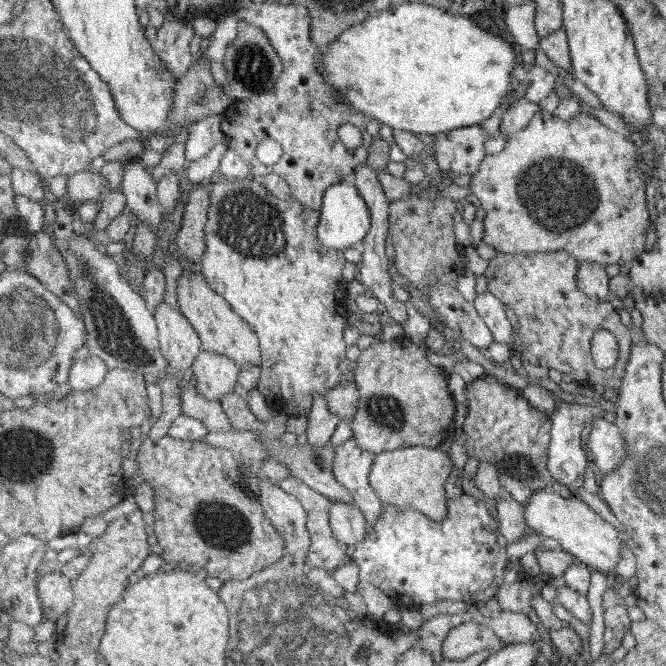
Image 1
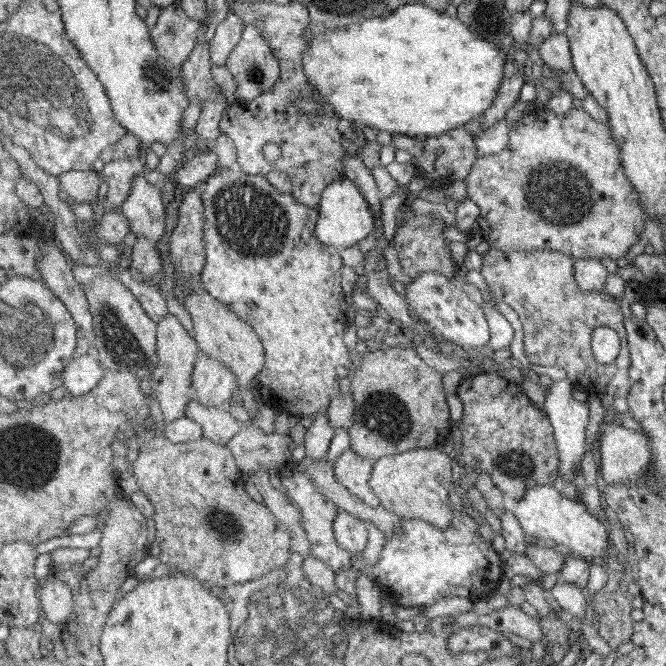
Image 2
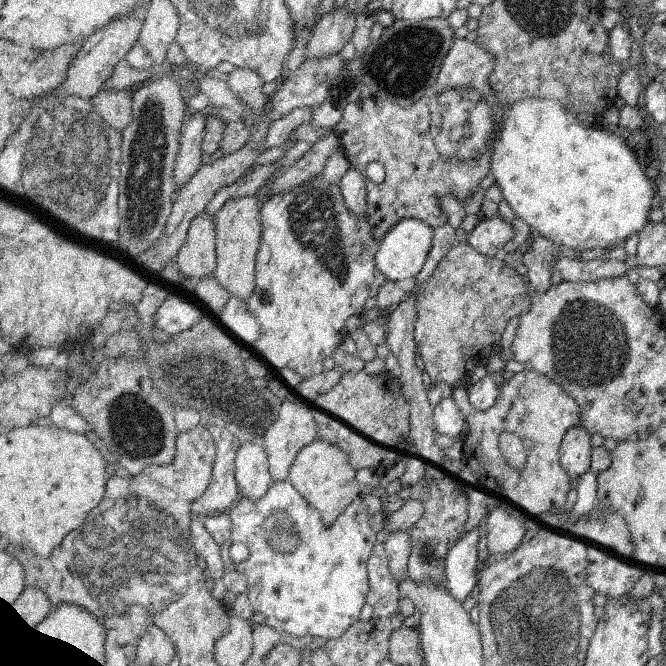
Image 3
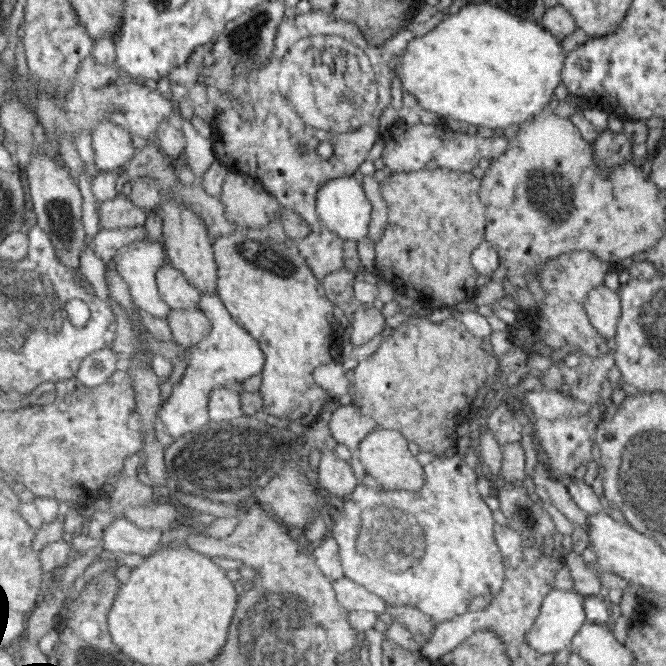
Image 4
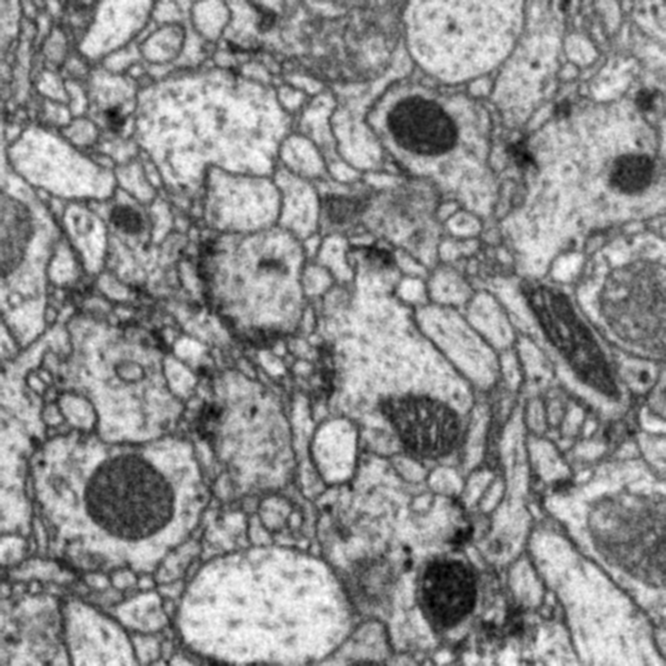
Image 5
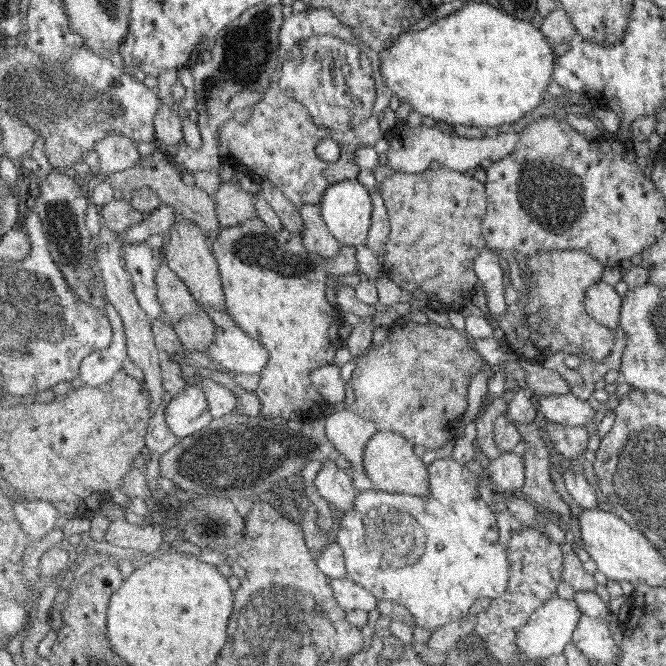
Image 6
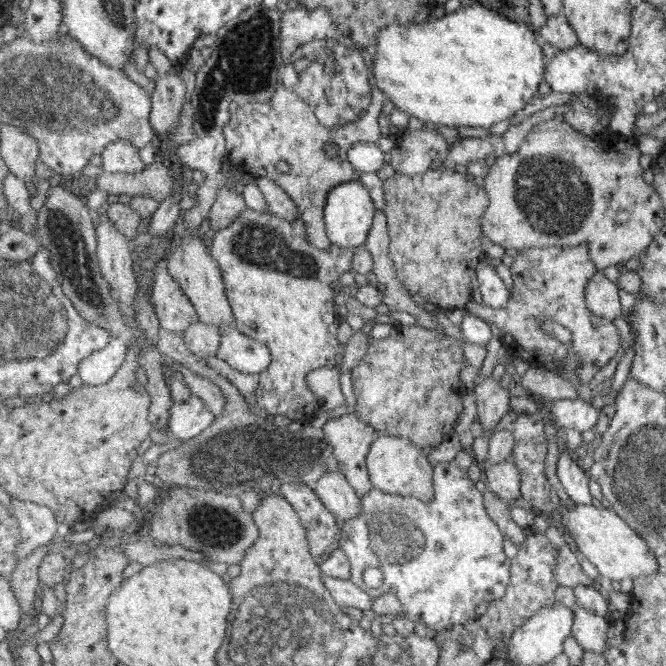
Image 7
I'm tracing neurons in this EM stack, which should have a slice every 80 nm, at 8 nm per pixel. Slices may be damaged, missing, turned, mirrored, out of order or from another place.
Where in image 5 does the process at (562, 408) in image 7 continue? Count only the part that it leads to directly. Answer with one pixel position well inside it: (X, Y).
(62, 271)

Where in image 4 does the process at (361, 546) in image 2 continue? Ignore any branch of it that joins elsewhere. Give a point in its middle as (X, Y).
(336, 476)

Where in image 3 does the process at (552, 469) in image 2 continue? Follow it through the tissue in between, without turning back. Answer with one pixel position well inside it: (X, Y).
(434, 536)

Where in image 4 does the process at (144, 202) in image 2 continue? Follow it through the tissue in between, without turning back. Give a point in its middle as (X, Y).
(113, 146)

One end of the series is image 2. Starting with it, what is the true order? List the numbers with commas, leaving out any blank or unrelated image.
2, 1, 5, 3, 7, 6, 4

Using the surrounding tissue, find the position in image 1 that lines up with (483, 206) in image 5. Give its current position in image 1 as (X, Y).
(169, 441)

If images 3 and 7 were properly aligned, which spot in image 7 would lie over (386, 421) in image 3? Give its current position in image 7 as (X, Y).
(425, 367)

